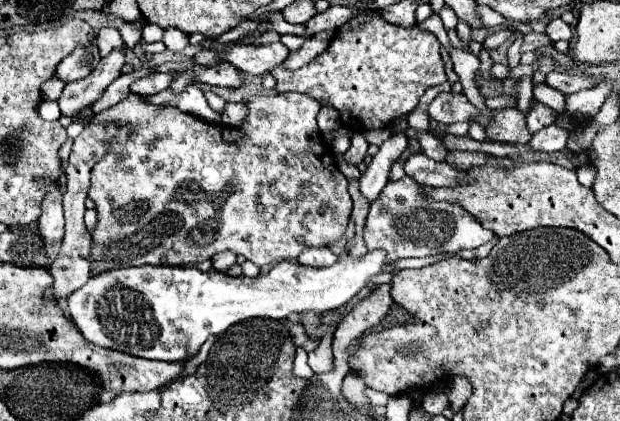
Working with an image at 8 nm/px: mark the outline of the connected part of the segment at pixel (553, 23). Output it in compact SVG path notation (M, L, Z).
M555 17L555 19L549 21L549 25L547 25L547 35L551 37L551 41L559 41L559 39L571 41L571 39L573 39L571 27L569 27L563 19L559 19L559 17Z

